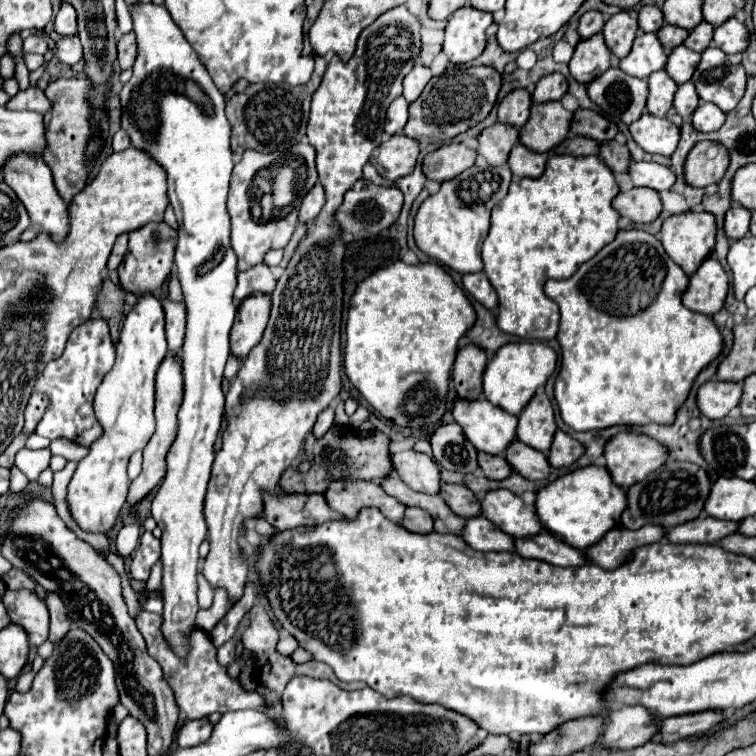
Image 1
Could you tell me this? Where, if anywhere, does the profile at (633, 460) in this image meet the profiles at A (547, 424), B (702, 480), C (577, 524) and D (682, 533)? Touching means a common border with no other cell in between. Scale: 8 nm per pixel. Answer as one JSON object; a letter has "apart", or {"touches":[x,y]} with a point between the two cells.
{"A":"apart","B":{"touches":[647,476]},"C":{"touches":[612,477]},"D":"apart"}

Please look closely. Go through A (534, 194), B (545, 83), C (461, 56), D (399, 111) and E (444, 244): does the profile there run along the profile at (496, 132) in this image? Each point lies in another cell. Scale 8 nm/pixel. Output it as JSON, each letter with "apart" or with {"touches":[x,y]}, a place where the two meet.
{"A":"apart","B":"apart","C":"apart","D":"apart","E":{"touches":[494,165]}}

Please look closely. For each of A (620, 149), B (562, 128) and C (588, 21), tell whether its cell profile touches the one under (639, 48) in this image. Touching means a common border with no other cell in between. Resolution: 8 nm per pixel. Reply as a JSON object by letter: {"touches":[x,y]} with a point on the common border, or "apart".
{"A":"apart","B":"apart","C":"apart"}

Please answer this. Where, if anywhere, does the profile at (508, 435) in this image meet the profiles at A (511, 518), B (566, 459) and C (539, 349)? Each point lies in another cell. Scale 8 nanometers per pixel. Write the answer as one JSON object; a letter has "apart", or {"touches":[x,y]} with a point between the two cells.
{"A":"apart","B":"apart","C":{"touches":[499,407]}}

